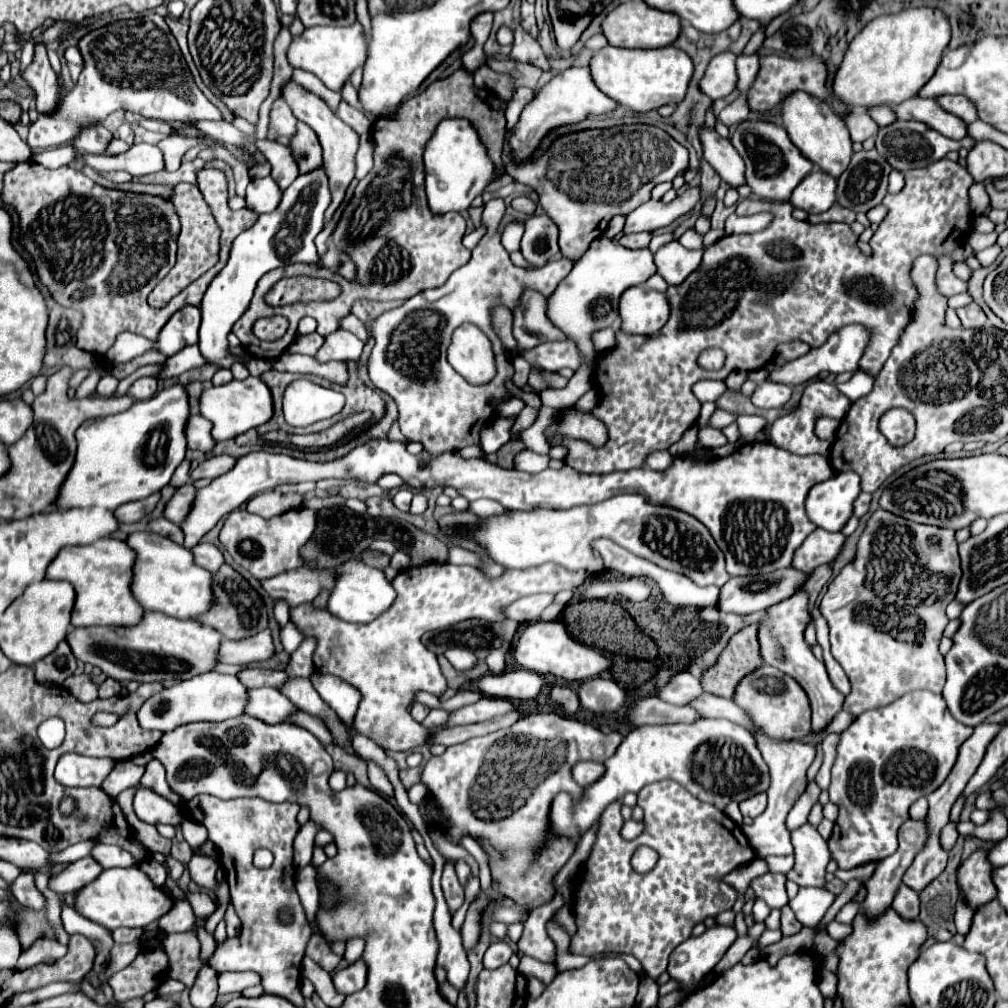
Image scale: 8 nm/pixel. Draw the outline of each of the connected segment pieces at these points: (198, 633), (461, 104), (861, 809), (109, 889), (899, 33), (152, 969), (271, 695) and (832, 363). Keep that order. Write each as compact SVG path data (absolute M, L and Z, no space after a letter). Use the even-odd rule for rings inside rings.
M147 611L137 627L91 627L71 629L67 643L77 659L99 667L117 681L183 681L211 671L219 665L221 633L199 625L199 621L181 621L163 613Z
M459 69L451 77L431 83L423 93L401 103L401 111L397 119L377 119L373 127L375 167L369 171L367 177L359 181L351 203L345 207L343 219L339 221L335 233L331 235L335 247L345 251L355 261L359 271L359 281L347 281L325 267L321 269L303 263L285 265L267 273L267 277L259 281L247 313L243 313L243 317L239 317L237 325L233 327L233 333L239 337L241 345L247 351L251 351L249 355L257 359L275 361L287 349L279 345L291 345L301 317L305 315L313 317L319 323L319 333L325 337L327 333L333 333L337 329L339 319L349 313L355 299L365 297L375 301L397 301L397 299L405 301L423 289L443 285L455 269L465 265L471 257L471 251L465 249L461 243L465 235L465 219L461 213L447 213L447 215L431 213L427 205L425 181L423 181L425 179L423 153L439 121L447 117L459 117L459 119L467 119L475 127L483 145L487 147L489 157L493 159L495 169L499 169L503 135L505 135L505 107L507 105L495 93L485 91L485 95L481 95L481 91L473 83L473 77ZM373 187L375 187L375 195L369 195L369 189ZM301 275L331 279L341 285L341 295L335 297L335 301L327 301L327 303L295 303L283 307L273 307L265 303L265 295L271 289L271 285L275 285L275 281ZM273 313L285 315L289 319L287 333L277 341L259 341L251 333L251 325L259 317L269 317ZM269 345L277 345L277 353L269 353Z
M911 691L891 705L861 713L841 733L829 787L829 799L839 807L839 819L827 841L831 859L837 861L839 869L853 869L869 861L881 861L897 851L897 829L909 819L909 807L919 797L927 797L943 785L957 761L959 745L971 733L971 727L965 727L951 717L945 699L931 691Z
M115 867L115 869L105 869L95 881L91 881L79 891L75 909L83 917L113 931L119 927L147 927L153 921L159 921L165 913L169 913L173 903L175 899L167 895L161 887L157 887L139 867L127 867L127 869Z
M907 9L871 21L851 41L833 79L835 97L851 111L869 111L877 105L899 105L919 93L933 77L941 53L951 39L951 27L943 13L933 9Z
M159 949L143 951L129 967L117 971L109 985L117 1001L143 997L157 987L157 977L167 971L167 955Z
M267 687L251 689L249 691L249 703L245 709L247 715L261 719L261 721L267 721L271 725L275 725L279 721L291 721L291 717L297 711L299 709L281 691L267 689Z
M849 325L841 331L837 331L835 335L829 337L829 341L823 345L823 347L817 347L817 349L811 349L807 355L795 359L795 361L789 361L785 365L775 365L775 363L767 363L767 381L771 383L783 383L783 385L801 385L801 383L807 383L811 379L815 379L821 371L827 371L827 373L845 373L845 371L857 371L857 361L867 345L867 329L861 327L861 325Z

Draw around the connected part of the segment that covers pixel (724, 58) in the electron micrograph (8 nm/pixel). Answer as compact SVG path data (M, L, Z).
M725 51L711 59L705 77L701 79L701 91L711 99L723 99L737 89L735 53Z

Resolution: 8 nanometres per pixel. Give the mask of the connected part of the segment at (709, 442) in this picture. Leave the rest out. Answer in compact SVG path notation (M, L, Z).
M703 427L703 429L699 429L699 443L703 449L717 449L717 447L723 447L727 443L727 439L721 433L721 429Z

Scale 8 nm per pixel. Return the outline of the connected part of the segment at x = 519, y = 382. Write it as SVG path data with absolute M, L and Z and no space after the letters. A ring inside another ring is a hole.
M515 355L513 357L513 367L515 367L515 373L513 373L515 385L517 387L525 387L527 385L527 375L529 375L529 363L523 357Z

